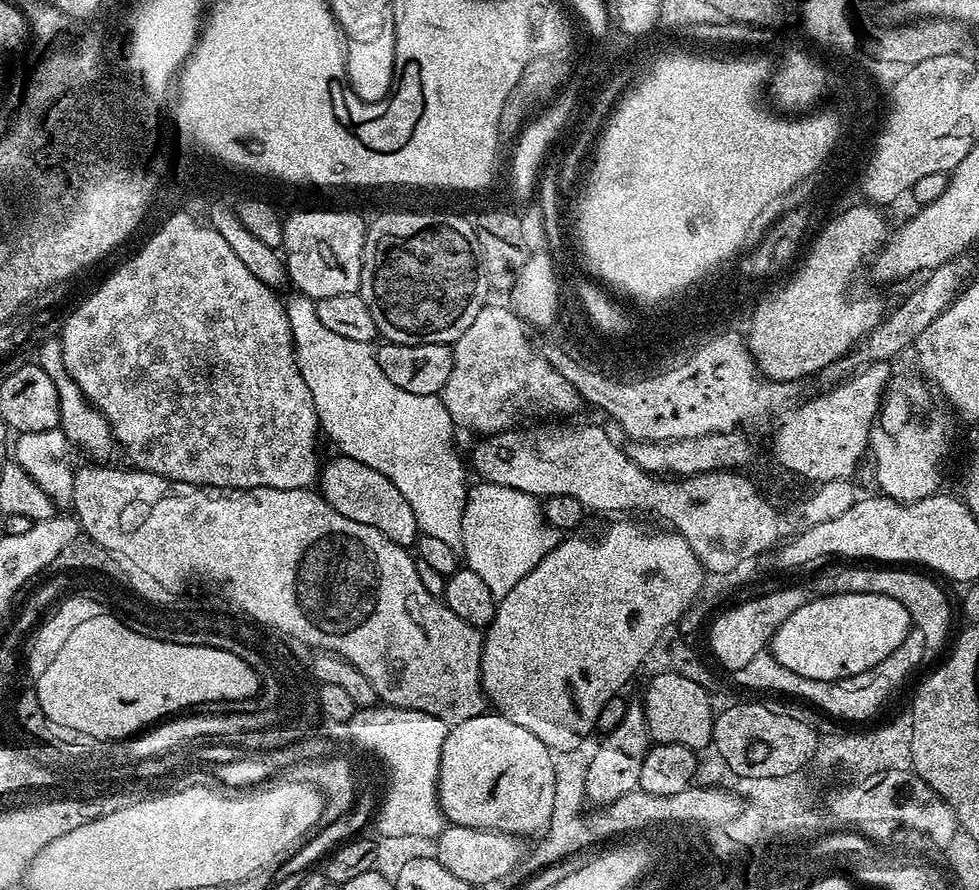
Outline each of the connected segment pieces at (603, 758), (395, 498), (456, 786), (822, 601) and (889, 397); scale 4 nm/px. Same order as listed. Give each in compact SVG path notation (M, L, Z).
M629 703L625 707L622 722L618 722L614 730L603 733L599 741L598 751L586 771L585 799L589 803L594 802L593 805L603 806L639 787L642 763L652 745L643 703Z
M337 455L328 465L323 465L318 476L318 491L324 501L338 514L346 514L346 518L354 518L354 522L362 522L362 526L374 526L386 538L390 538L398 546L411 549L421 535L414 510L410 510L410 502L398 491L398 486L386 478L386 474L378 474L378 470L370 470L370 466L362 466L362 462L354 462L354 458Z
M485 712L482 715L471 716L464 722L453 725L442 745L441 764L438 766L438 776L436 784L436 800L440 804L441 813L448 824L457 824L458 826L470 826L471 828L484 828L488 832L505 832L508 836L525 838L543 833L550 822L550 814L554 803L554 762L553 751L542 742L542 738L537 738L530 730L525 730L522 726L517 726L510 722L500 713Z
M820 594L780 622L770 636L770 653L802 678L840 680L862 674L882 658L890 658L911 631L906 606L886 594Z
M893 375L868 439L870 460L872 456L876 463L876 484L880 487L877 489L904 504L941 491L944 463L952 452L952 420L946 409L936 408L933 389L916 376Z

